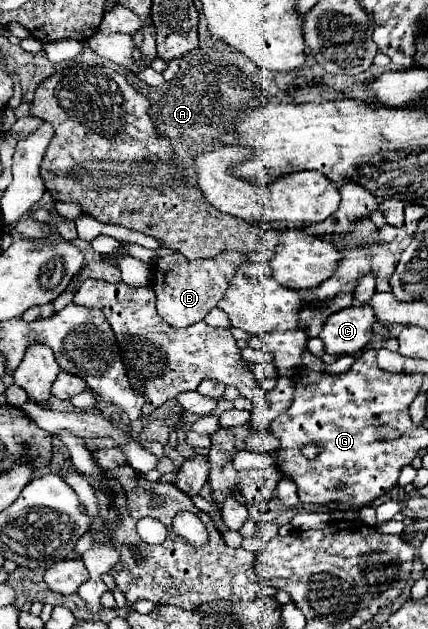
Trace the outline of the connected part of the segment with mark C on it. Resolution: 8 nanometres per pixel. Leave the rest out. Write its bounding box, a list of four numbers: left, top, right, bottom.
[320,305,376,355]

